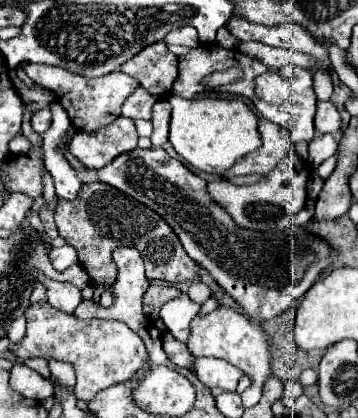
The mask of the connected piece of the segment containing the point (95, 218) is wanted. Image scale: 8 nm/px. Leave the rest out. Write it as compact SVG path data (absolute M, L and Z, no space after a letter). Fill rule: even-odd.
M100 181L86 183L76 201L58 201L54 219L66 243L76 247L80 265L90 275L92 285L114 285L112 251L116 247L136 247L144 259L148 279L180 283L194 279L198 273L198 265L188 257L176 233L170 231L168 223L152 209L134 201L112 185L104 185Z

